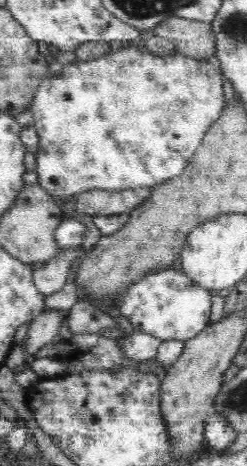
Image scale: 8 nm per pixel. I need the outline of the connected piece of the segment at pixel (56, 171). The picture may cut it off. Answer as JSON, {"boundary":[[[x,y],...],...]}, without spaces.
{"boundary":[[[128,48],[128,50],[112,50],[108,55],[96,58],[90,61],[75,61],[72,64],[64,65],[62,71],[51,75],[34,95],[29,112],[33,115],[34,125],[38,131],[39,148],[35,152],[36,170],[38,175],[38,185],[42,186],[50,197],[60,198],[63,201],[61,206],[64,209],[65,202],[82,192],[88,190],[134,190],[134,188],[150,188],[156,184],[162,184],[166,180],[175,179],[187,167],[187,162],[195,154],[196,149],[200,146],[202,139],[212,124],[220,118],[224,112],[224,106],[227,103],[224,98],[223,82],[221,75],[212,63],[206,60],[200,60],[186,57],[180,53],[169,56],[157,56],[150,54],[142,48]]]}

